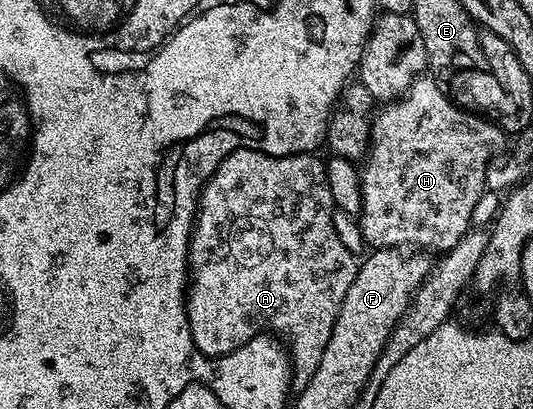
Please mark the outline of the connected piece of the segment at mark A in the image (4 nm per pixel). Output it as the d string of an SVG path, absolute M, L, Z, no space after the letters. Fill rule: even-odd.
M239 147L237 151L227 155L200 191L200 203L196 207L196 223L192 227L192 240L188 243L190 282L186 306L193 347L197 347L203 355L209 357L229 355L234 349L249 343L256 335L269 331L286 344L286 354L290 360L292 377L297 388L306 386L310 377L314 377L314 369L318 369L318 361L322 361L322 353L326 353L326 341L330 341L330 333L334 333L334 321L338 317L342 297L346 297L346 289L350 289L358 266L357 256L352 255L350 249L342 245L338 233L334 233L334 221L332 220L334 208L326 181L326 163L318 156L319 154L316 153L267 155L249 147Z

